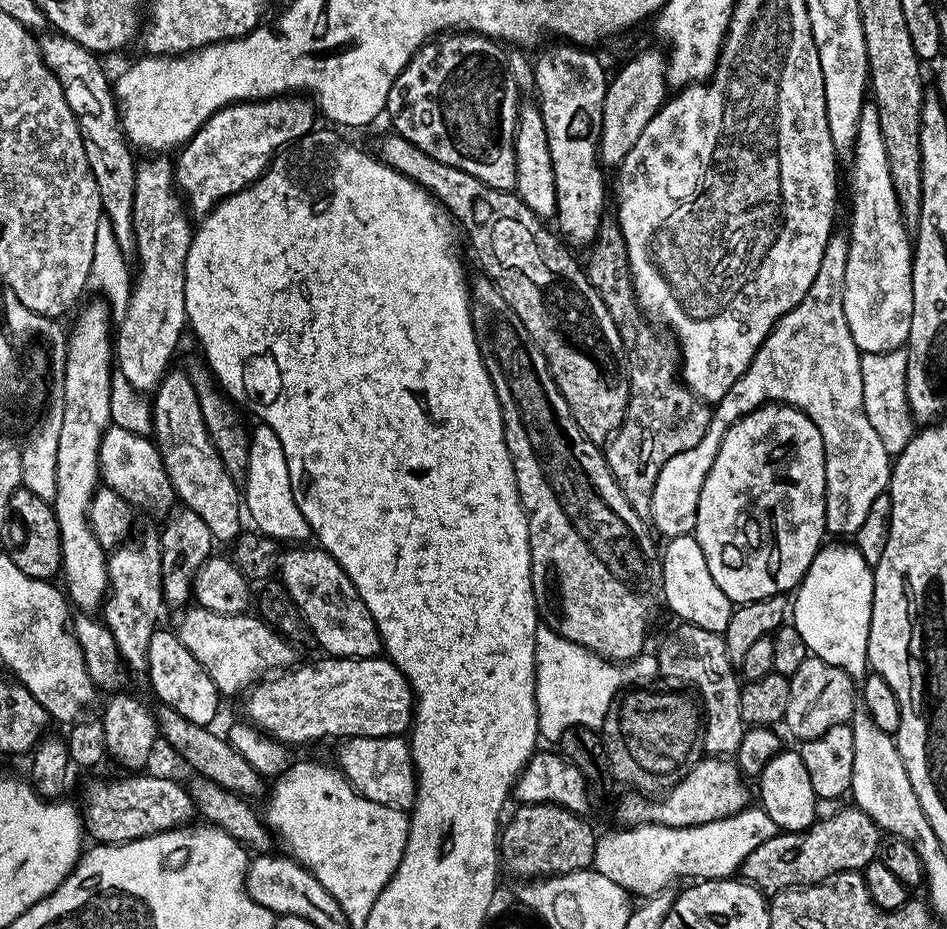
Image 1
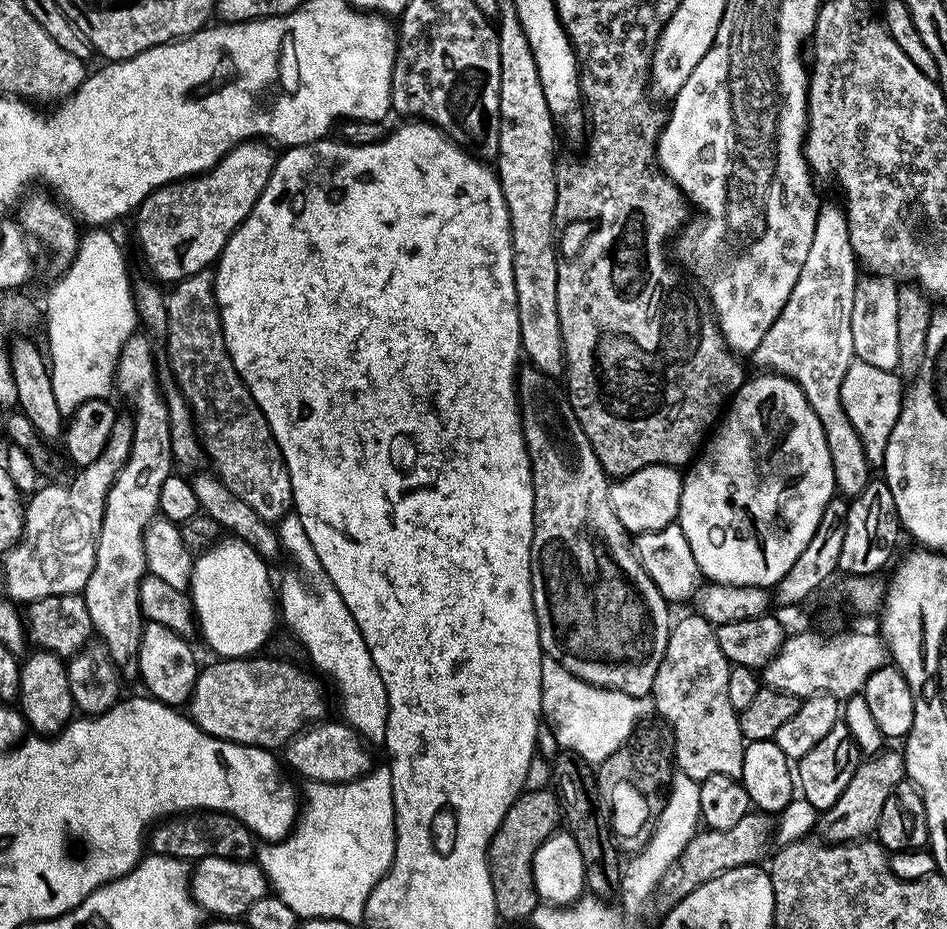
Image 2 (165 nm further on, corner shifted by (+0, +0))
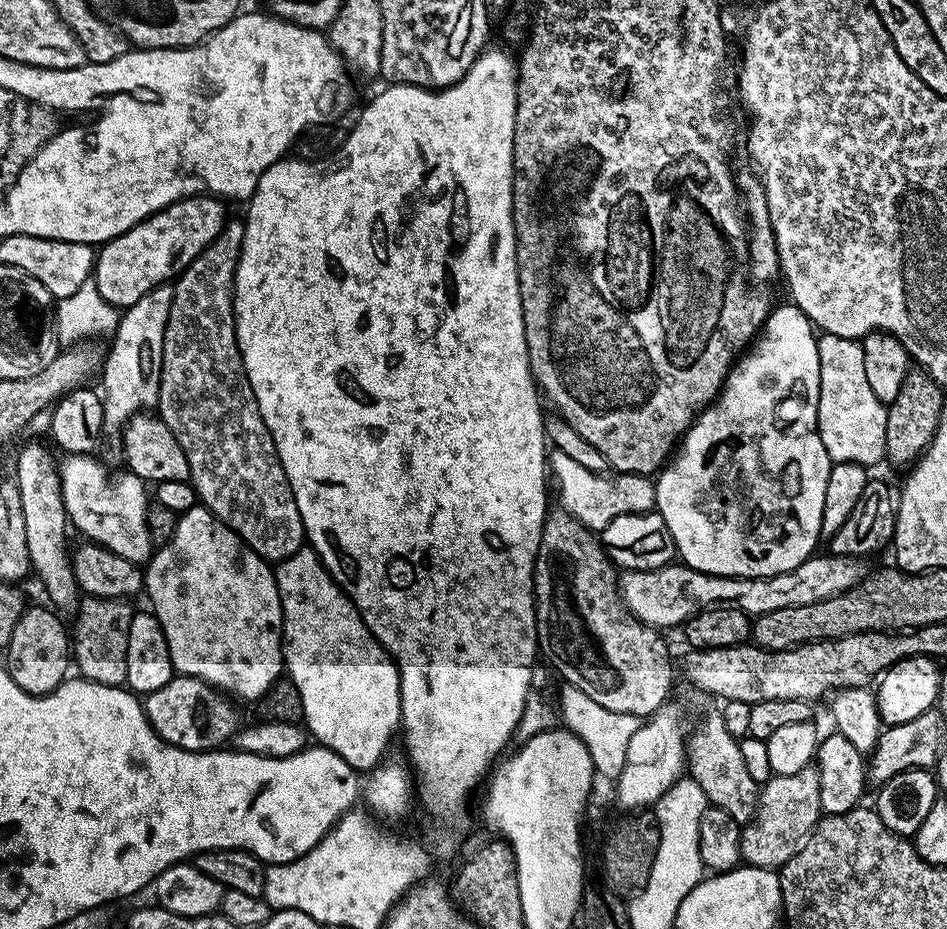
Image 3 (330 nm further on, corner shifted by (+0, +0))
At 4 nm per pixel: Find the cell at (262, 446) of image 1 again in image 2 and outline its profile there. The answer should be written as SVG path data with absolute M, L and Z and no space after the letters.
M289 514L279 521L278 544L283 551L284 548L288 551L289 558L300 571L300 576L296 572L286 573L284 581L278 584L278 612L283 623L284 620L288 623L297 642L308 651L311 667L321 677L329 676L336 683L340 691L340 708L344 711L343 723L359 732L369 745L383 745L388 721L386 686L374 666L374 658L362 638L362 630L358 630L346 602L342 602L338 590L325 576L299 516Z

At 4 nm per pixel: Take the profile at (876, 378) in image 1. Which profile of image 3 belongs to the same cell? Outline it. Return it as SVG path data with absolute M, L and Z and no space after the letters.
M821 335L820 346L820 397L816 430L826 446L826 454L833 464L854 462L873 466L885 459L884 427L886 426L886 406L870 390L866 379L866 366L862 366L864 345L860 340Z

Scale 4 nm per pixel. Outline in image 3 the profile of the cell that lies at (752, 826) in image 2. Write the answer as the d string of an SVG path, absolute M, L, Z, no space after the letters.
M816 767L803 768L798 774L771 775L760 788L756 817L742 828L740 854L743 863L753 868L783 868L798 850L802 850L816 829L816 823L822 818L821 806L820 775Z

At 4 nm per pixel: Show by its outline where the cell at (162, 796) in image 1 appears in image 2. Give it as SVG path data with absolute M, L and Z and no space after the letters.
M197 812L177 814L159 821L150 832L150 848L171 860L195 862L208 856L226 856L229 860L252 860L258 844L250 829L224 812Z

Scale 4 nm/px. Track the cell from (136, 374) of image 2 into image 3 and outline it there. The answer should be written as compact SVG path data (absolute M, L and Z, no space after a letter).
M171 283L160 284L154 290L142 294L134 306L123 309L115 331L111 333L112 345L106 348L102 360L104 430L109 437L119 437L124 425L132 417L147 413L159 405L162 346L166 338L166 322L170 318L172 289Z

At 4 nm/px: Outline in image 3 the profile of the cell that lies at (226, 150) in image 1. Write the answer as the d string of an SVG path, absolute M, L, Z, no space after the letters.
M211 194L187 196L108 241L99 249L94 265L98 294L117 310L123 310L134 306L142 294L154 290L158 285L175 281L224 229L230 216L224 204L223 199Z

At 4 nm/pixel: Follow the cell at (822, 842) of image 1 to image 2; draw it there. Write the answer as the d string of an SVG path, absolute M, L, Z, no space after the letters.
M881 750L867 758L861 759L859 766L854 770L854 778L850 778L850 786L824 812L819 813L819 827L828 828L827 839L838 844L847 844L854 840L863 840L871 837L878 826L878 818L882 818L882 806L886 806L886 798L890 798L894 786L905 779L904 753Z

